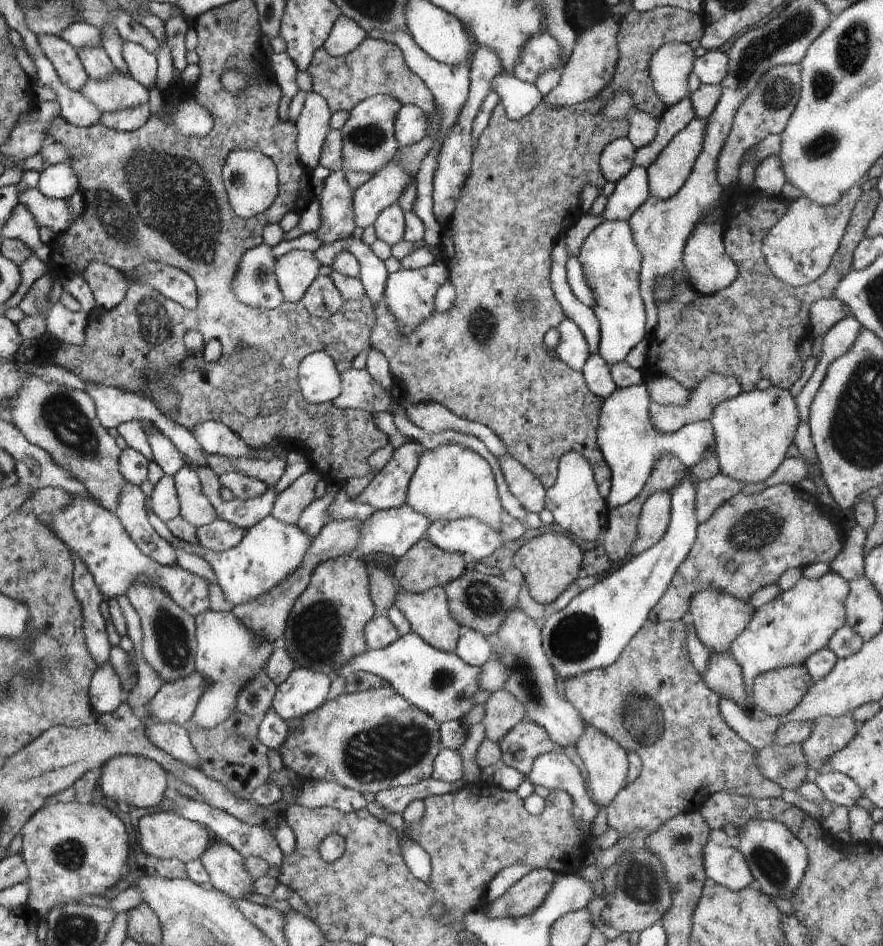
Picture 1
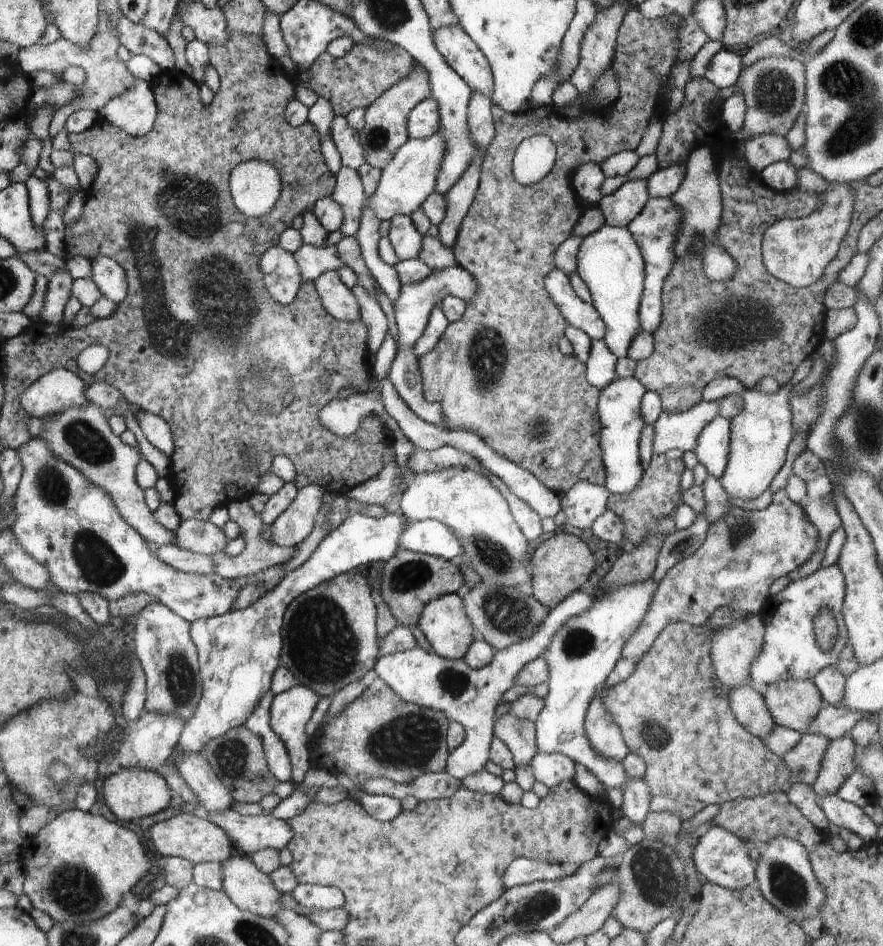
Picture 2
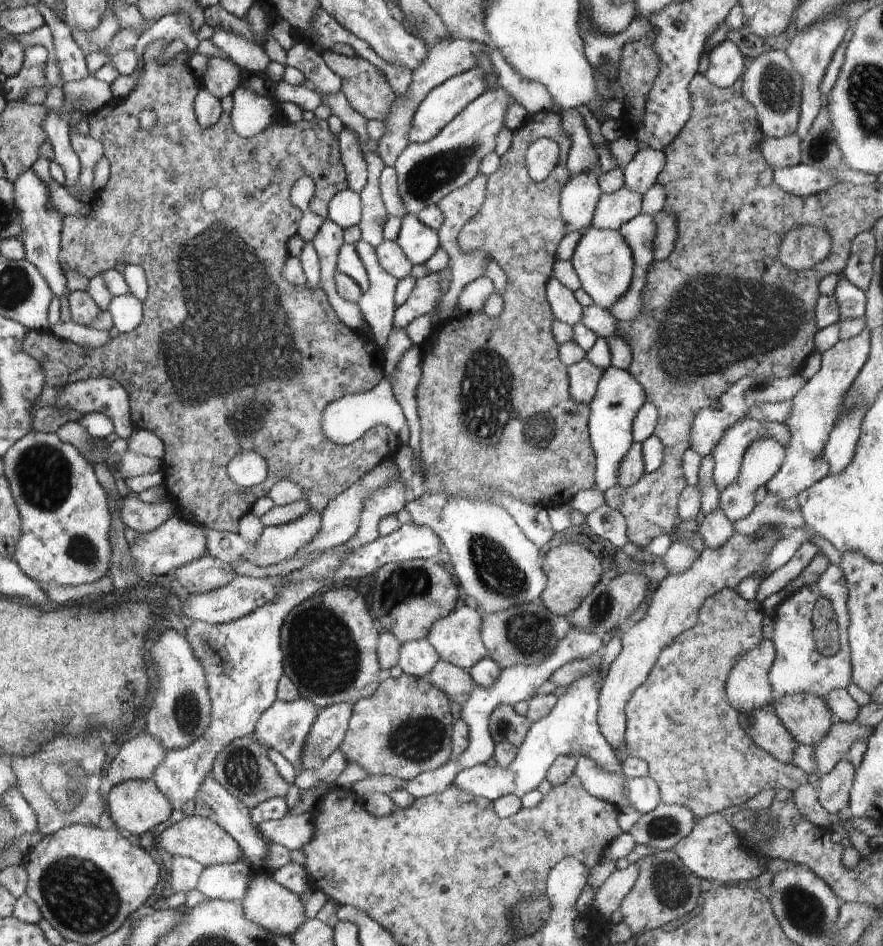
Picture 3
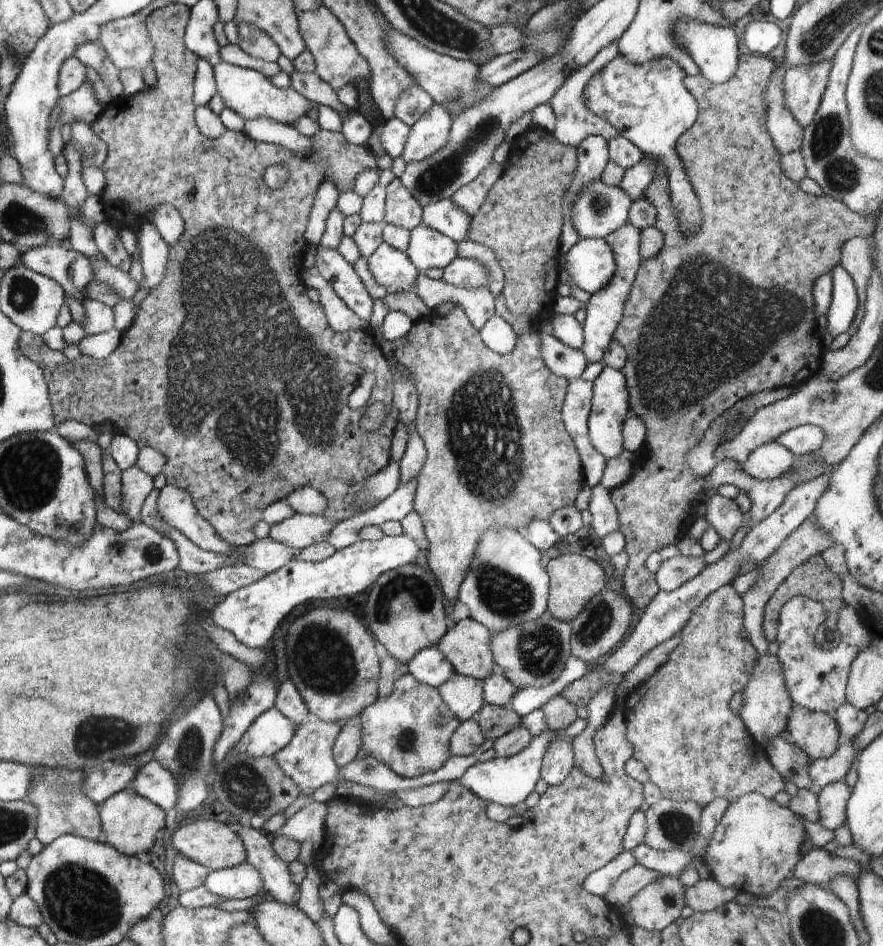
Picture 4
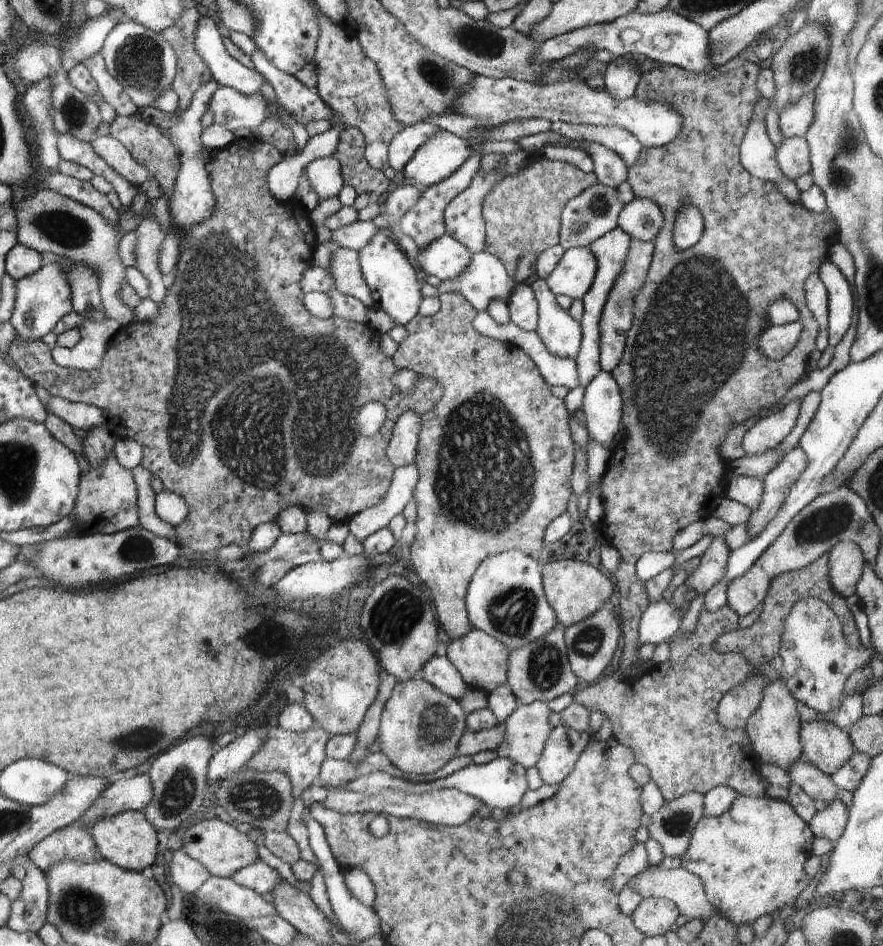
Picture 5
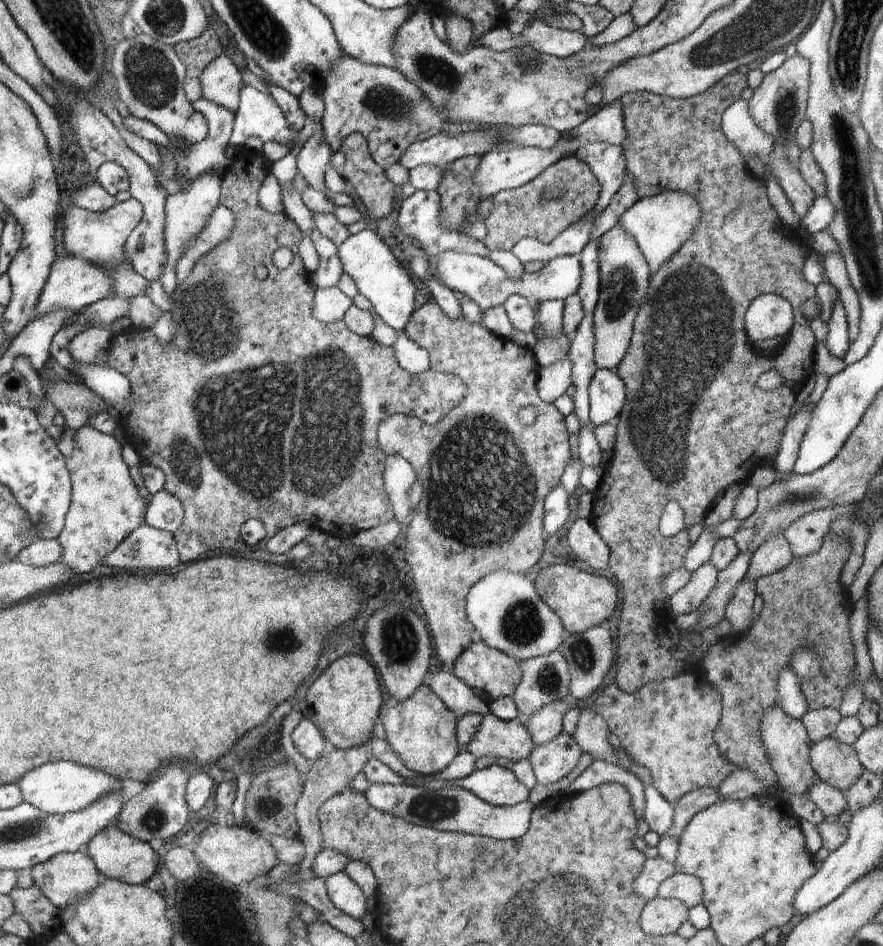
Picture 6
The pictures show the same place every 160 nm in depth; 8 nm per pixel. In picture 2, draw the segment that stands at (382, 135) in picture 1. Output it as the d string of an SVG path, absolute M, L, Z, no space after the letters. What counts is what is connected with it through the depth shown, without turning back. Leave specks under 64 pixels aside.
M414 61L412 70L406 75L406 78L399 80L392 88L386 89L386 92L365 110L365 125L358 132L357 137L370 166L383 171L392 162L398 148L408 142L408 114L419 102L430 96L431 88L427 70L418 61Z

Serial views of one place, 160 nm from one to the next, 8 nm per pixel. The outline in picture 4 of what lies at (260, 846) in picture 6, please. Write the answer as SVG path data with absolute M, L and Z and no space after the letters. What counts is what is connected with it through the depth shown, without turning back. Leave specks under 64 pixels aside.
M213 819L200 820L178 827L176 832L170 836L170 840L178 853L205 866L209 871L230 868L247 861L244 845L236 836L232 826Z

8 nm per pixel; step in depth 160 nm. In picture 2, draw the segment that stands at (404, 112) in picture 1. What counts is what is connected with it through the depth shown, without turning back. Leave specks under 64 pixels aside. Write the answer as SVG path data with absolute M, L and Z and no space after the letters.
M426 97L408 114L407 131L410 139L425 139L441 130L438 103Z

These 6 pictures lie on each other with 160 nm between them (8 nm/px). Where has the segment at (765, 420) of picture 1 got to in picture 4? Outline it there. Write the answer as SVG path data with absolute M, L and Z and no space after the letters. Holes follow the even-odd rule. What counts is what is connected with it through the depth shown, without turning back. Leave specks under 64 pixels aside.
M770 442L758 446L746 458L746 464L738 463L742 471L748 476L760 481L775 480L783 476L794 466L796 457L788 448L778 442ZM719 495L712 496L704 505L704 518L718 532L721 542L733 540L744 522L742 508L736 504L736 500Z

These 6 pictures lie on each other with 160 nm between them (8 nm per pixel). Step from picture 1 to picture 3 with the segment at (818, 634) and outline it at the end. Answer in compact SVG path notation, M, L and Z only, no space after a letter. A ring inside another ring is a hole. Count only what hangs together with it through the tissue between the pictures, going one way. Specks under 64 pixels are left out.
M828 565L826 572L812 585L786 597L773 614L776 660L768 673L773 688L774 700L784 695L811 694L826 702L827 694L836 689L847 689L851 679L851 652L849 649L850 617L848 612L849 590L844 571L838 565ZM820 597L826 597L832 604L839 626L839 651L831 657L818 652L813 637L813 608Z

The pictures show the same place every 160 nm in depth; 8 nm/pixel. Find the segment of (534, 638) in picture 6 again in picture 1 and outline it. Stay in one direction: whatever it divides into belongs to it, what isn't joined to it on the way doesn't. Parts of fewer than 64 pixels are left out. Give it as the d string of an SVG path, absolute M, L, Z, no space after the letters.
M447 444L431 451L424 451L417 464L416 470L410 479L406 505L416 512L427 516L432 522L437 520L458 520L472 517L484 524L487 524L502 539L502 513L505 512L502 506L493 470L484 458L478 456L474 451L461 447L460 445Z

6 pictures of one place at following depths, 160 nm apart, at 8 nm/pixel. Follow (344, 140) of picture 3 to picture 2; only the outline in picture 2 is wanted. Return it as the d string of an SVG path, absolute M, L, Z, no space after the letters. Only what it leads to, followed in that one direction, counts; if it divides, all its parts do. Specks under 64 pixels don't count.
M341 166L335 174L335 189L330 197L341 204L345 214L340 231L346 237L354 237L358 232L362 209L368 198L357 169Z

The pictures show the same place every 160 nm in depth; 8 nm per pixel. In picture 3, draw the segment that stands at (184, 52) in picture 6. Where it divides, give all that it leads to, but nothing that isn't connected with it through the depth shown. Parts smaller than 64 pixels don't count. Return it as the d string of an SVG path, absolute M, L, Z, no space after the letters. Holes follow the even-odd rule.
M160 39L150 41L144 53L146 74L144 74L144 78L140 81L139 85L133 91L130 91L127 97L118 98L110 103L106 103L102 108L99 108L88 116L89 133L104 145L105 156L111 164L111 173L106 185L94 191L90 200L91 211L86 217L66 215L62 221L59 263L64 273L77 272L90 279L98 273L104 273L106 270L110 270L110 268L115 268L119 262L123 262L124 266L138 265L144 269L147 280L147 297L142 301L142 322L129 333L114 332L109 343L97 349L59 341L53 338L52 333L47 331L27 331L22 344L24 352L40 363L40 368L44 369L45 376L44 388L40 393L39 402L34 402L31 407L34 428L32 431L55 433L63 424L70 421L78 422L84 416L78 411L67 411L66 409L52 406L54 404L54 397L66 385L85 381L86 379L112 378L118 381L118 384L123 386L127 392L133 428L153 432L156 436L160 437L160 440L163 440L165 455L162 459L162 470L166 476L166 480L164 481L165 494L168 500L172 500L177 514L183 520L217 531L238 533L239 518L243 517L246 513L252 512L251 508L256 500L266 497L270 489L277 482L288 480L299 484L307 492L307 503L321 515L323 510L339 494L350 488L351 484L360 480L377 464L386 459L394 460L395 454L400 447L398 435L394 434L390 427L384 425L371 427L366 431L364 436L361 436L357 441L349 445L336 444L325 435L321 422L323 419L323 410L329 403L340 400L344 395L371 391L384 378L384 349L377 345L368 334L352 330L349 326L346 326L338 318L332 306L330 306L326 293L322 288L312 288L308 284L290 284L281 273L285 260L290 256L287 251L287 242L289 238L292 238L297 233L299 220L302 219L302 215L304 214L290 200L293 184L303 176L313 179L315 193L310 205L310 214L315 216L320 215L325 220L328 218L328 205L332 197L336 196L338 192L349 188L345 176L345 168L341 161L339 138L332 135L332 132L328 129L327 121L316 118L311 121L302 120L296 124L288 124L277 116L275 122L265 129L264 132L249 139L242 138L233 129L231 115L228 113L223 112L220 120L212 128L207 129L200 126L194 108L200 83L188 62L186 62L187 56L184 53L177 53L173 58L164 58L164 50L168 48L170 42L172 41ZM142 109L154 109L157 114L156 124L151 129L145 129L140 124L139 116L136 114ZM242 451L256 451L266 461L268 472L264 482L251 487L238 487L229 478L228 471L225 470L226 465L232 457Z

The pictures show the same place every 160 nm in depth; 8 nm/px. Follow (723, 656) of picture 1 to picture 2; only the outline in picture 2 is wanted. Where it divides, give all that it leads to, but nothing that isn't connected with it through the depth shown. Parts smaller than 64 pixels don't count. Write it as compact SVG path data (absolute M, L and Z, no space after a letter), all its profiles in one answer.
M750 684L728 691L736 720L752 736L765 740L778 726L772 718L764 697Z

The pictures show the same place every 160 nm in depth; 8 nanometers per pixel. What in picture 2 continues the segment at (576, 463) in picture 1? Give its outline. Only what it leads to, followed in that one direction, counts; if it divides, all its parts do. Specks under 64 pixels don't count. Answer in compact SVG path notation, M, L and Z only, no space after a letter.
M577 481L568 492L559 495L566 522L582 530L590 529L593 520L607 509L610 495L605 486Z

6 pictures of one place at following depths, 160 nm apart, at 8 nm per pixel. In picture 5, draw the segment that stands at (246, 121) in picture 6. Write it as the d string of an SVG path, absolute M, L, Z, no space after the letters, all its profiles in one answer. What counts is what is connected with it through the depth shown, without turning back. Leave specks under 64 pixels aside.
M202 10L202 16L197 23L197 33L195 36L195 49L198 54L204 59L204 62L208 65L208 68L213 74L213 79L222 87L230 87L237 90L240 94L251 95L256 91L259 91L263 84L268 83L267 79L263 77L258 71L250 70L243 64L240 64L237 60L234 60L223 43L223 38L220 37L222 28L214 23L214 21L205 15L205 11Z

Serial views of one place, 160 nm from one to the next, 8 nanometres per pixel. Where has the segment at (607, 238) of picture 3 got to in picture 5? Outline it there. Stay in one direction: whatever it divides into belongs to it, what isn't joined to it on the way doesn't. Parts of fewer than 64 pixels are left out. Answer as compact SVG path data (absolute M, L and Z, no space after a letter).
M576 247L564 251L554 270L547 277L547 287L555 294L581 299L591 287L596 261L588 247Z

